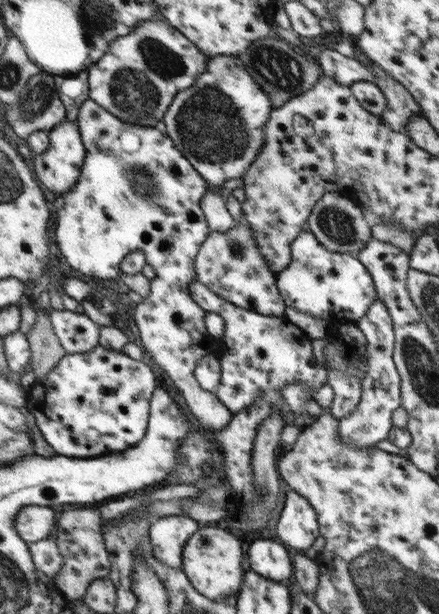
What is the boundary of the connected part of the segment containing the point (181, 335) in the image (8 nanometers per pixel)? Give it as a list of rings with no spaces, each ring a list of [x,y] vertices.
[[[91,98],[80,107],[78,125],[87,148],[87,159],[75,188],[57,201],[58,216],[54,235],[57,237],[60,254],[73,270],[105,280],[121,275],[123,260],[129,253],[142,251],[145,264],[154,272],[153,279],[150,279],[149,293],[133,311],[133,321],[139,333],[142,351],[173,381],[199,424],[220,430],[227,425],[232,413],[223,407],[214,393],[197,385],[195,367],[197,361],[209,354],[205,345],[209,345],[213,337],[205,325],[206,312],[203,306],[198,305],[189,293],[190,284],[196,279],[194,258],[210,232],[207,219],[200,209],[205,195],[205,181],[175,149],[170,137],[160,127],[129,125]]]

